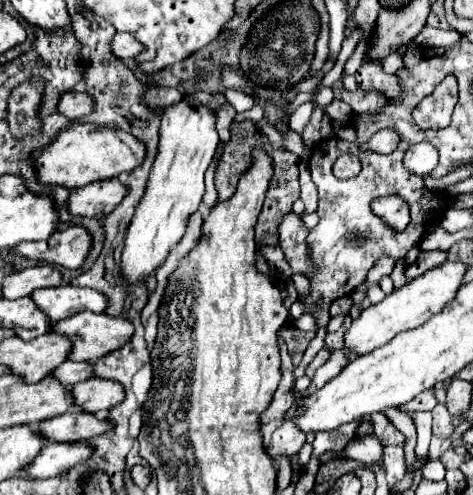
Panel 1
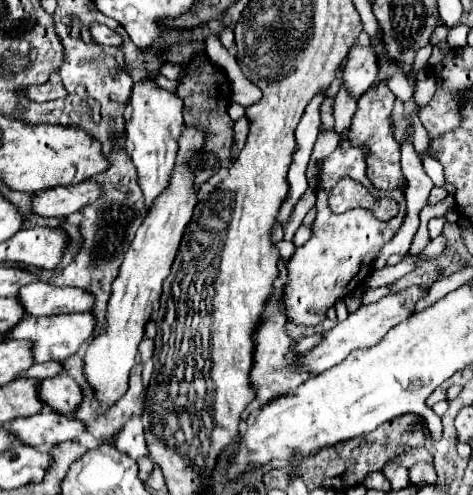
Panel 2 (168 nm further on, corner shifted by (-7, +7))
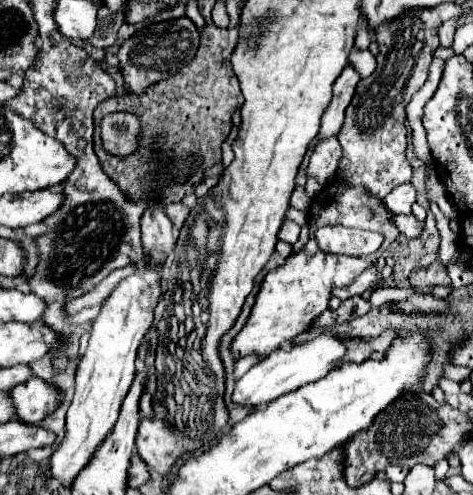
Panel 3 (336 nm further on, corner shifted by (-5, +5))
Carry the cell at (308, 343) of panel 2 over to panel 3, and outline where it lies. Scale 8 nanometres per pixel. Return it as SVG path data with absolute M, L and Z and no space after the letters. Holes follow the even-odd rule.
M251 354L243 358L240 358L235 364L234 374L236 380L241 378L257 362L259 362L259 357L255 354Z

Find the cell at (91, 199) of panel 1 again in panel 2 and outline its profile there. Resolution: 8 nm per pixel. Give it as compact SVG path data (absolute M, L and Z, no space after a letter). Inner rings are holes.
M83 180L71 186L53 186L49 190L41 190L33 196L31 208L37 216L55 216L65 218L79 208L93 204L99 198L99 184L95 180Z

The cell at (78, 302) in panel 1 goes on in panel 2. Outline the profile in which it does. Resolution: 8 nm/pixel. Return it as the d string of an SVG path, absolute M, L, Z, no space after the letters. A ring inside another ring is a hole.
M31 282L19 288L17 298L29 316L89 312L93 306L89 292L79 288L59 288L47 282Z

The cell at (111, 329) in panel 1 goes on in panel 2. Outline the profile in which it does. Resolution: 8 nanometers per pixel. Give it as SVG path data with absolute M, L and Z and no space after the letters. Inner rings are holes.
M75 312L75 314L59 314L59 316L43 316L43 318L35 318L35 316L25 316L19 324L15 324L5 340L29 340L31 342L31 350L33 350L33 362L41 364L47 360L55 360L61 362L69 356L73 356L77 352L77 348L89 338L89 334L93 332L95 326L95 318L89 312Z

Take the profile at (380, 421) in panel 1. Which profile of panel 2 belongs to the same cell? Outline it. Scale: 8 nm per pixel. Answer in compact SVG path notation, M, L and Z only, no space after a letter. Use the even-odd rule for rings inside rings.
M405 448L405 452L399 456L399 458L393 458L391 462L395 462L395 464L401 464L401 466L405 466L405 468L411 468L413 464L417 464L417 462L429 462L429 464L433 464L433 454L431 452L427 452L425 448Z

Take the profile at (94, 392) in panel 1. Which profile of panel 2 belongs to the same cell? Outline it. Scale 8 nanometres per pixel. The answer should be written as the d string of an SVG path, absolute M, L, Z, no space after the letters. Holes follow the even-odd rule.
M67 374L41 380L37 386L37 396L53 412L59 412L65 416L73 416L81 402L81 390L77 382L71 380L71 376Z

